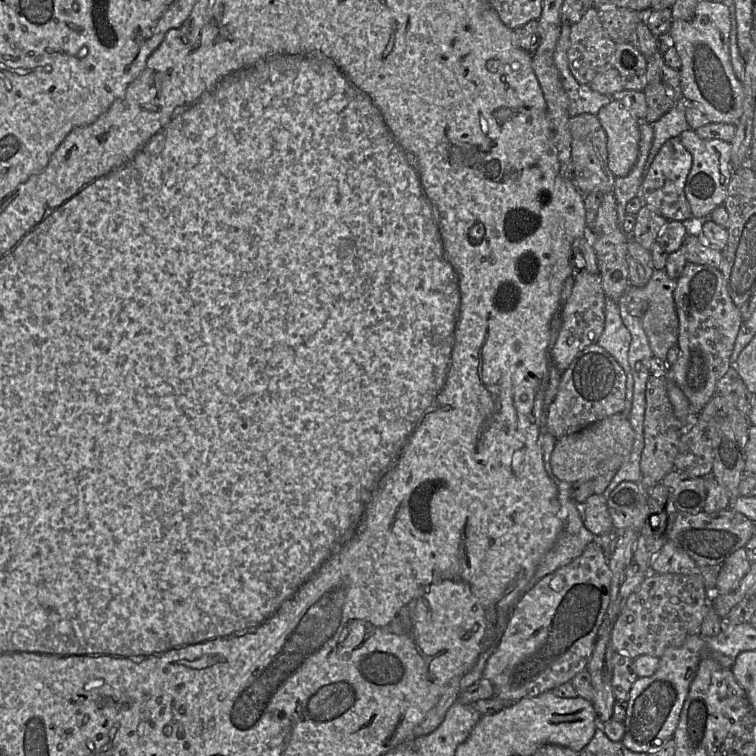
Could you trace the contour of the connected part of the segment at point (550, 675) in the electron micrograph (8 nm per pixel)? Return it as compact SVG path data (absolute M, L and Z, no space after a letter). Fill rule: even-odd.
M590 542L583 553L527 590L517 602L504 634L487 660L482 677L490 681L494 696L508 702L535 697L565 684L586 669L597 634L610 603L611 571L603 549Z

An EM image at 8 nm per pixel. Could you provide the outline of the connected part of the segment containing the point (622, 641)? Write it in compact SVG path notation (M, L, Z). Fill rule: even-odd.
M700 573L648 574L628 597L613 626L612 648L631 659L642 655L660 658L666 649L680 646L688 636L697 634L705 615L706 588Z

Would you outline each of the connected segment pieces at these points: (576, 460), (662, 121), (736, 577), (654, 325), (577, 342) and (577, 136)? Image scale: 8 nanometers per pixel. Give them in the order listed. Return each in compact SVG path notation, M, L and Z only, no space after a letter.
M622 413L611 415L558 439L550 458L552 472L558 479L570 484L593 481L598 476L617 471L627 461L633 440L634 431L629 419Z
M683 99L652 124L653 142L644 166L645 175L662 145L690 128L685 117L686 107L687 102Z
M744 548L731 554L721 565L716 578L715 590L708 590L708 600L717 594L727 594L734 591L741 579L747 574L751 563L747 560Z
M654 269L649 281L642 287L629 285L626 291L627 304L631 301L644 301L647 309L640 318L642 327L649 340L650 348L655 357L666 361L669 349L677 345L679 333L679 318L675 308L674 289L677 279L670 278L664 269Z
M578 272L574 275L573 288L563 306L559 332L551 349L551 359L559 371L567 369L583 349L598 342L604 329L605 300L599 273Z
M589 113L580 114L570 117L568 124L575 186L583 194L596 192L603 195L614 192L616 176L608 167L607 135L597 116Z

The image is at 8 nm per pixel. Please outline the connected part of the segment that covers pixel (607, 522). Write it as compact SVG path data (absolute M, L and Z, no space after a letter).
M592 494L580 504L583 524L594 536L613 534L615 531L606 502L603 495Z

